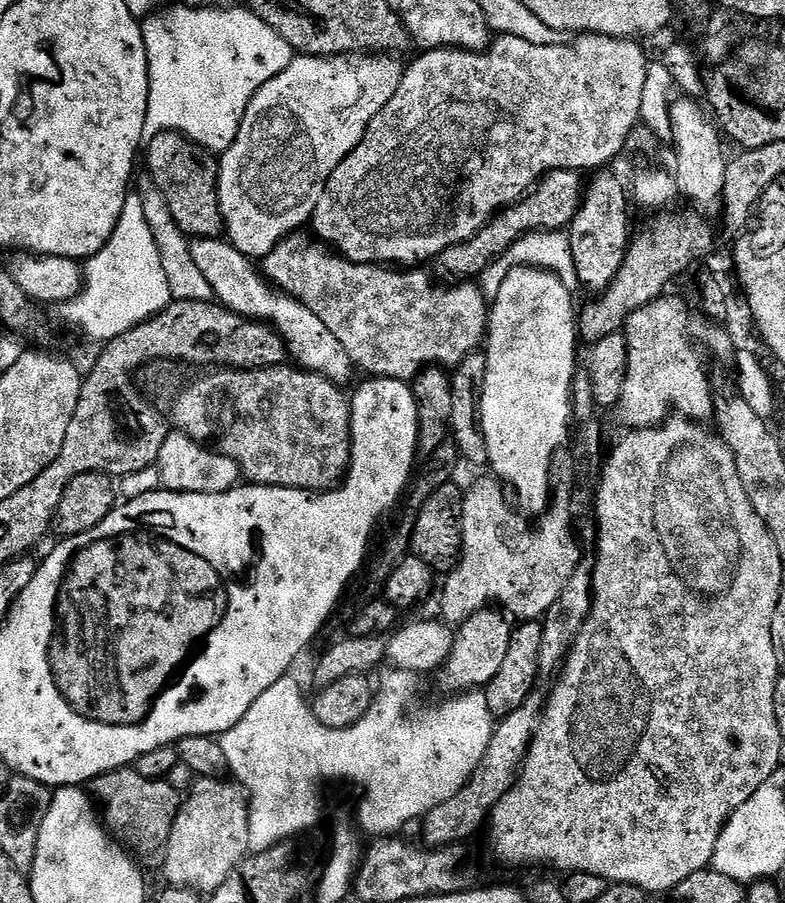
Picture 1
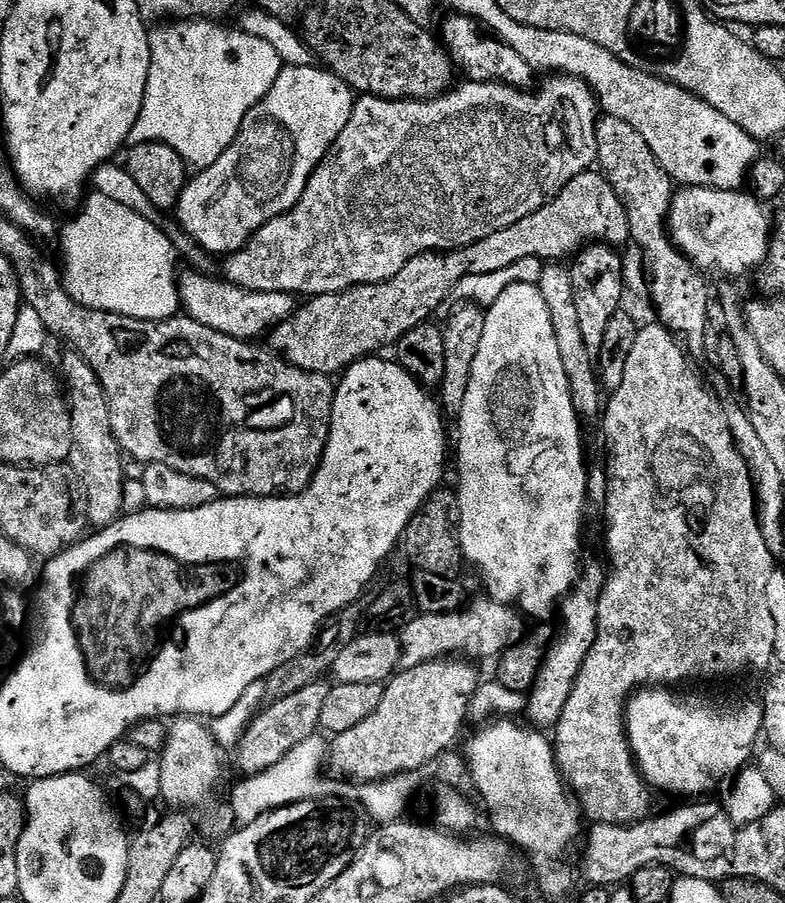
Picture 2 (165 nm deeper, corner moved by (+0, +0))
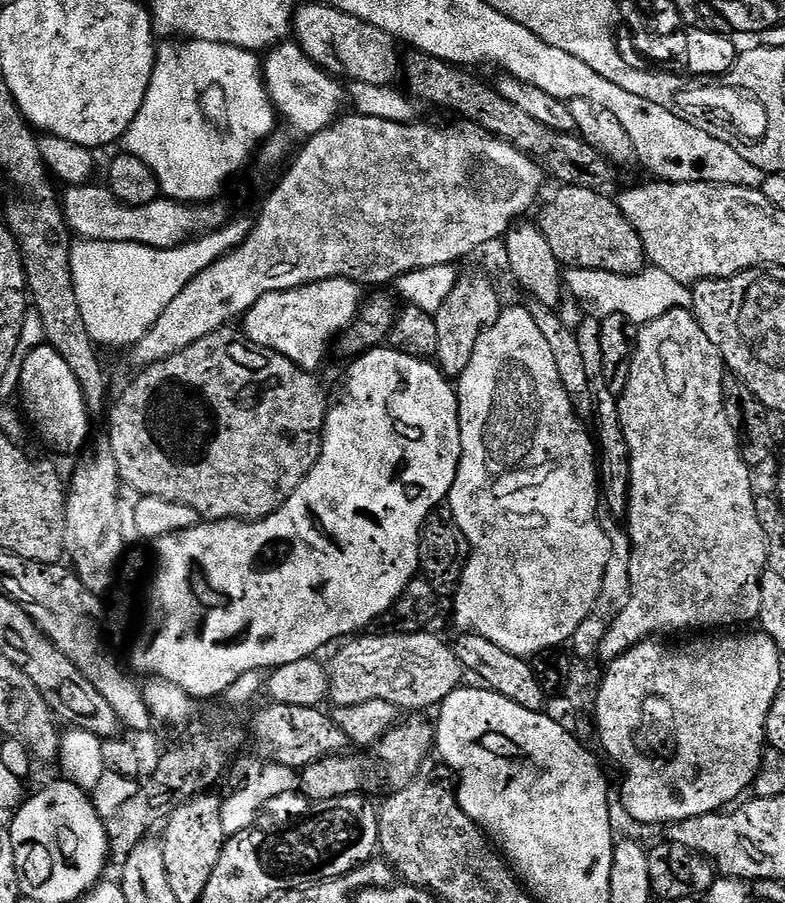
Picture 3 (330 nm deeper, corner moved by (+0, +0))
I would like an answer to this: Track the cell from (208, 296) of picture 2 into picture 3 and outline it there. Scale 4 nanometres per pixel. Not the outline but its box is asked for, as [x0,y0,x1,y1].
[242,278,365,373]

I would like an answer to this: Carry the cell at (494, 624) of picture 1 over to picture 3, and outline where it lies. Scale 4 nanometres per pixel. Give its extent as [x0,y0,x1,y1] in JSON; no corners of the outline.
[298,720,436,802]

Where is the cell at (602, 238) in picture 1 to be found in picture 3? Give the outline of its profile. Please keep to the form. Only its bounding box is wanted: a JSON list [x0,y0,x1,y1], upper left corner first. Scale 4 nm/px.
[575,320,630,518]

